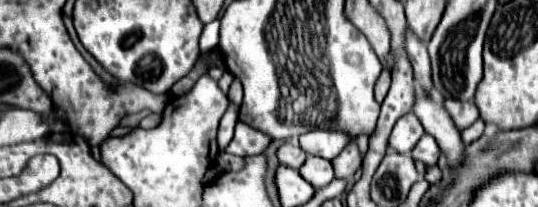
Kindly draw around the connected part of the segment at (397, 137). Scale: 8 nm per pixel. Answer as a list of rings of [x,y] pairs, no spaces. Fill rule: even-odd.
[[[407,113],[397,119],[393,133],[389,137],[389,147],[401,155],[411,155],[417,141],[423,137],[423,125],[415,113]]]

